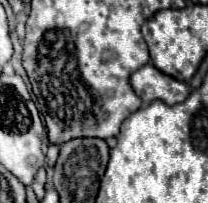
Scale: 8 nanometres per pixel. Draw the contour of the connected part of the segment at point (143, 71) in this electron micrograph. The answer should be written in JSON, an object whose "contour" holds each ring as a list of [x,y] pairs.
{"contour":[[[152,63],[140,67],[134,75],[132,75],[132,87],[136,91],[136,95],[144,101],[144,103],[152,103],[156,99],[164,101],[166,105],[176,105],[186,101],[186,97],[190,95],[192,87],[190,83],[178,81],[166,73],[162,73],[160,69],[156,69]]]}

